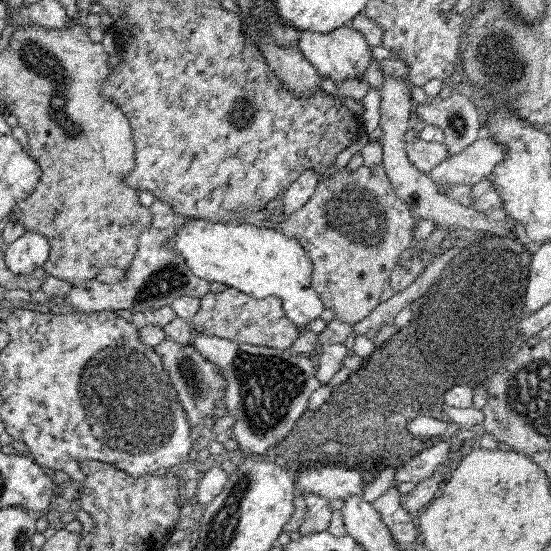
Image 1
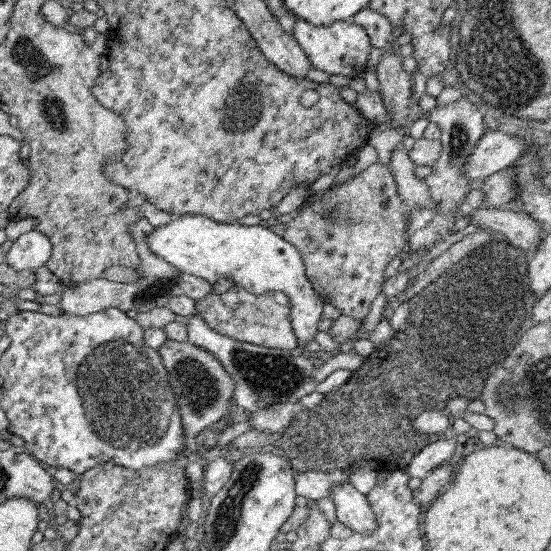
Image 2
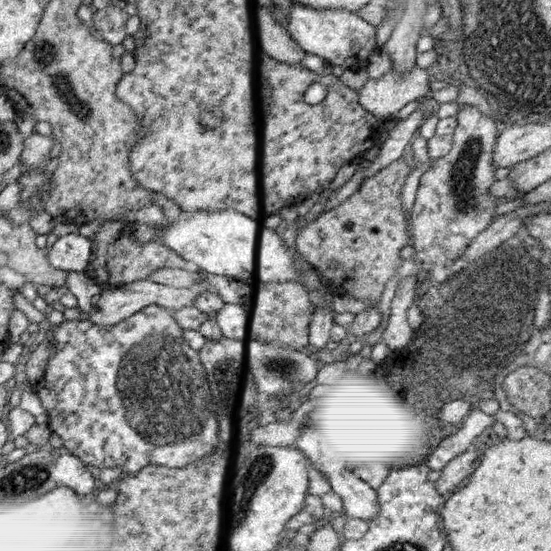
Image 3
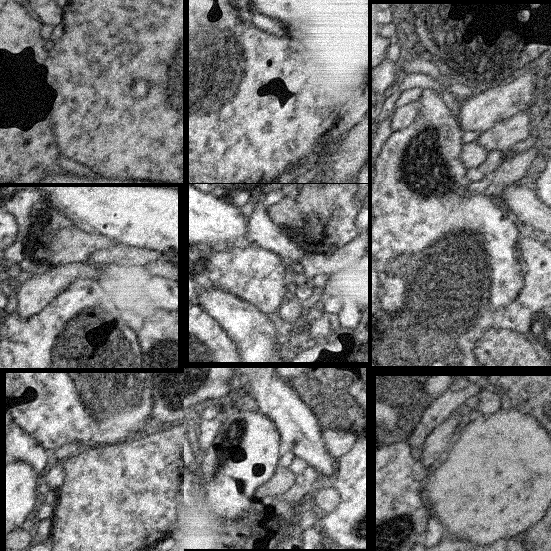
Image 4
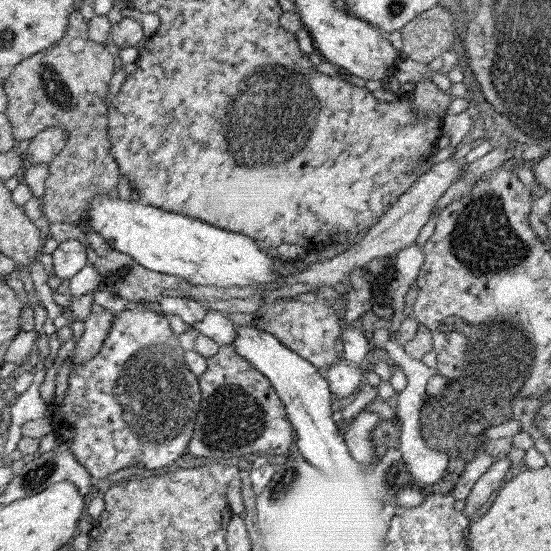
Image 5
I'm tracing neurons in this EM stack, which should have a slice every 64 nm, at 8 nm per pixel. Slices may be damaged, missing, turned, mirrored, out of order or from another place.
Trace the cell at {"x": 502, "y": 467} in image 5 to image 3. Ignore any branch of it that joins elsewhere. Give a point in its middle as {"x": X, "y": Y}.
{"x": 451, "y": 474}

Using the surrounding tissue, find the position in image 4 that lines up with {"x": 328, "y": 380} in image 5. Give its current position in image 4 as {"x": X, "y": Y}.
{"x": 278, "y": 322}

